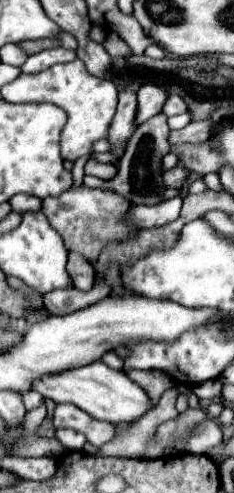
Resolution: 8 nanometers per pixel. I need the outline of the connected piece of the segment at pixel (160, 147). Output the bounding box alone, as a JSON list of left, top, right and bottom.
[83,112,171,206]

